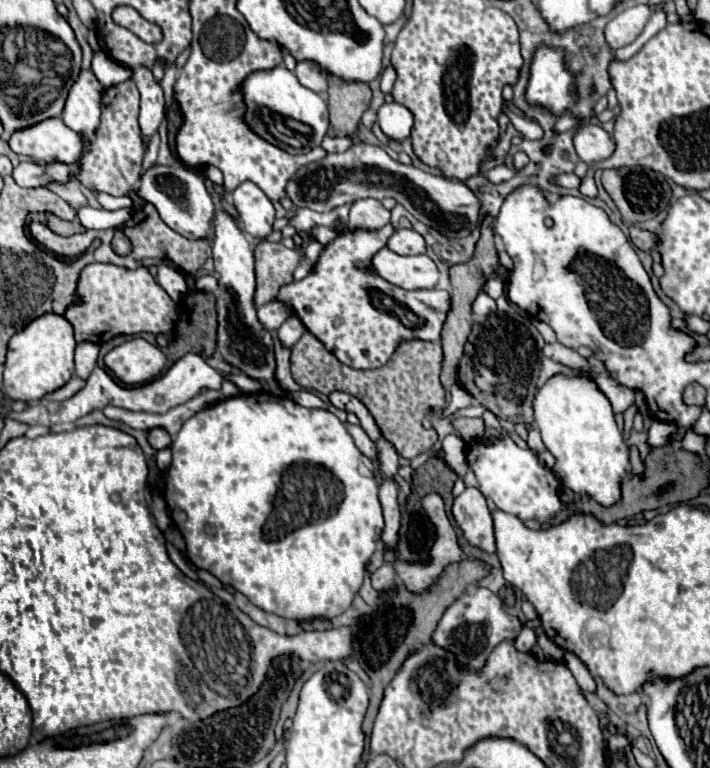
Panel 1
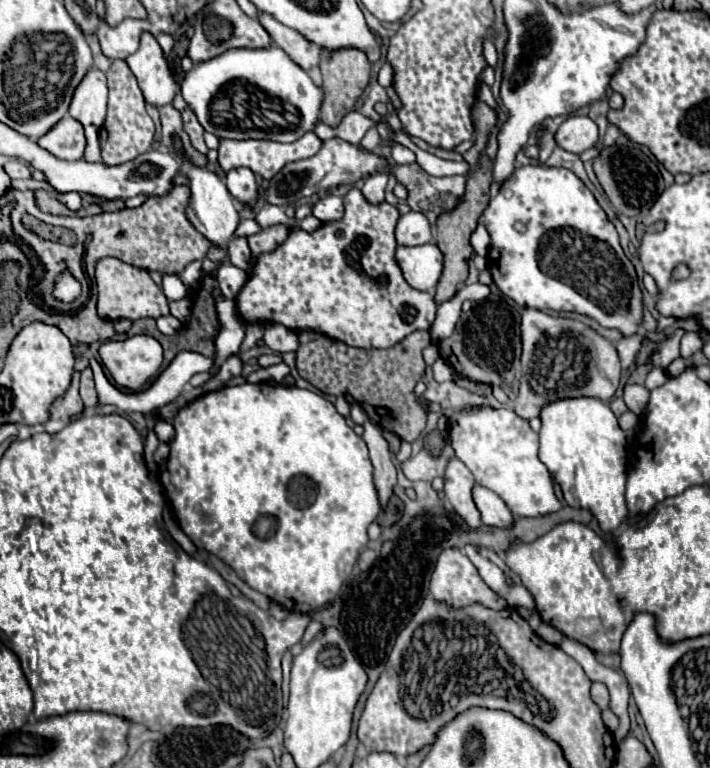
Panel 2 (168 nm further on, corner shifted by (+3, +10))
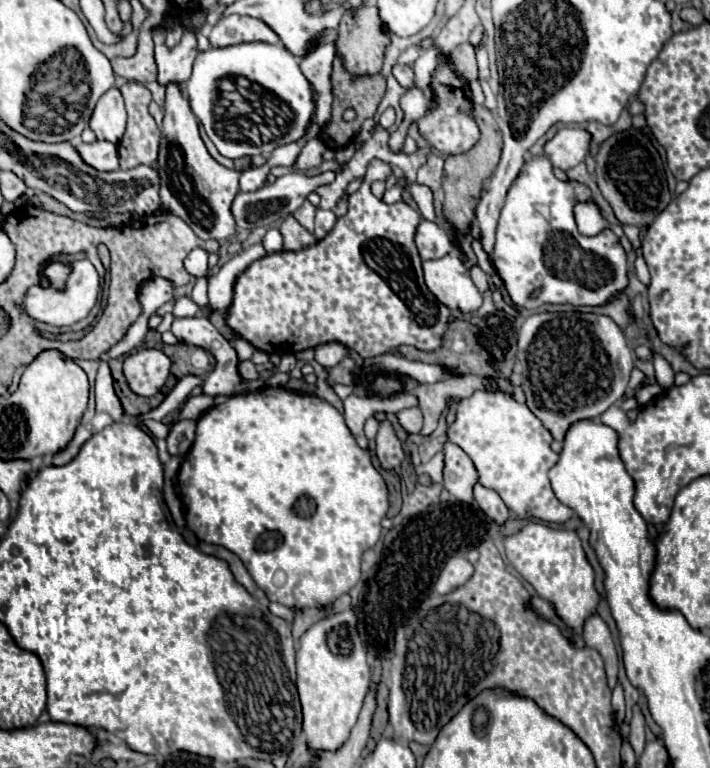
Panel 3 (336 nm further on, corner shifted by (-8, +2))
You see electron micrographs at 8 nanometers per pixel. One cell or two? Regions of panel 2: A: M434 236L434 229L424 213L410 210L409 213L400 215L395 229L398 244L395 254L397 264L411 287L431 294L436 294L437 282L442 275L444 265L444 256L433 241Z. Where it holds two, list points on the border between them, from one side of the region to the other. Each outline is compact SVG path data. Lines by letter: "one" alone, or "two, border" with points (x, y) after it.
A: two, border (432, 241), (418, 245), (398, 246)

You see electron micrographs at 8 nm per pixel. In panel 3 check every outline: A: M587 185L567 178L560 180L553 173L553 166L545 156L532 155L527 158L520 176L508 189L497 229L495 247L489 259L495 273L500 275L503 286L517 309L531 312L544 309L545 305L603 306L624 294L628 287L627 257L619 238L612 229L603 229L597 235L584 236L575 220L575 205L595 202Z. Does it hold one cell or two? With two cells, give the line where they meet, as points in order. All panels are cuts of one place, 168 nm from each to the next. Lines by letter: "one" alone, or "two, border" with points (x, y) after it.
A: one

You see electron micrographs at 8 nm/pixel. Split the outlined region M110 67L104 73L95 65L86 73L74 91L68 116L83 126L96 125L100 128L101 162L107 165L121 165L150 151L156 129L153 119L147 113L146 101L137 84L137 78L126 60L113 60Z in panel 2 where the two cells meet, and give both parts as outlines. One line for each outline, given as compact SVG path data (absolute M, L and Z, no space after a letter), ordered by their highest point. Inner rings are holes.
M113 60L110 67L106 72L108 108L106 119L100 128L101 162L107 165L121 165L150 151L156 129L153 119L147 113L146 101L137 84L137 78L126 60Z
M95 65L83 77L74 91L68 116L81 125L96 125L101 128L106 119L108 108L108 86L106 73Z

